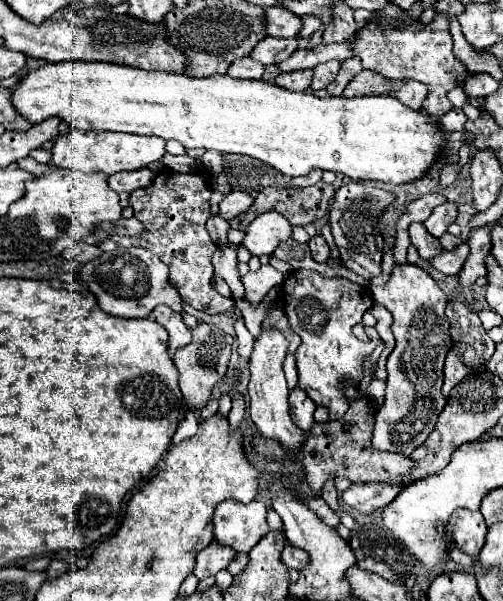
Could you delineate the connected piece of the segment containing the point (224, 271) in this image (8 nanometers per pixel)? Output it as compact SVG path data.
M229 243L227 247L221 247L211 257L215 275L223 277L227 285L231 287L233 299L245 299L245 287L241 283L241 277L237 273L237 245Z

